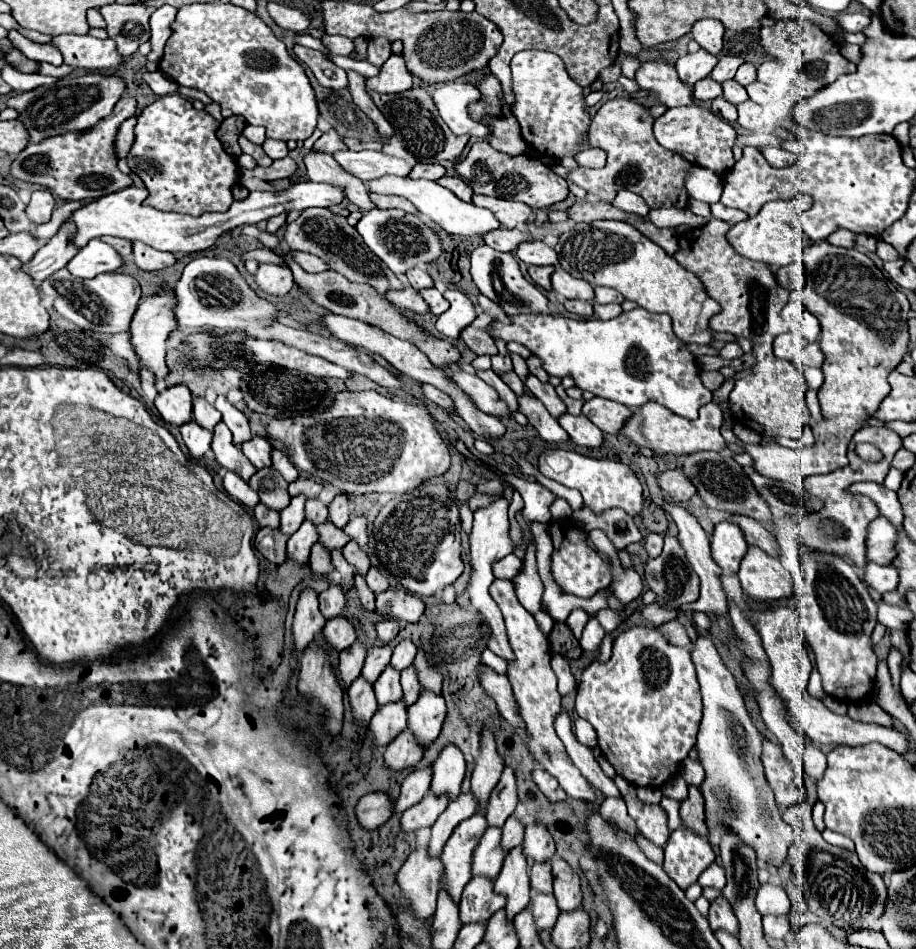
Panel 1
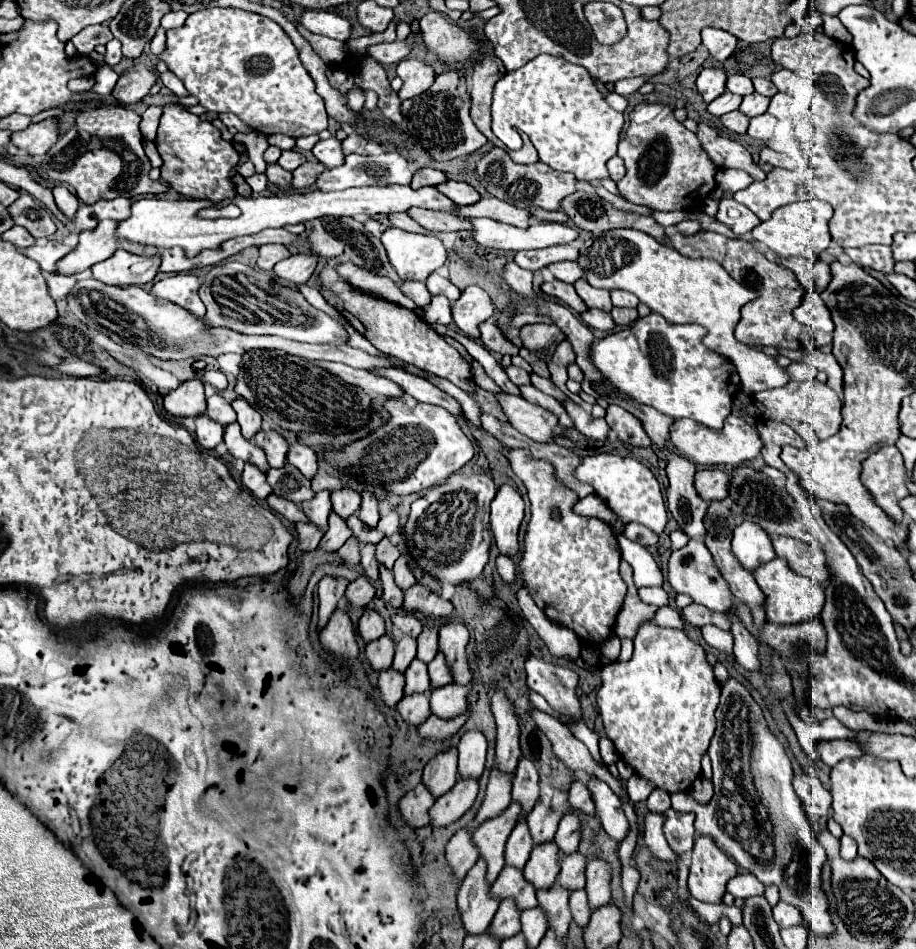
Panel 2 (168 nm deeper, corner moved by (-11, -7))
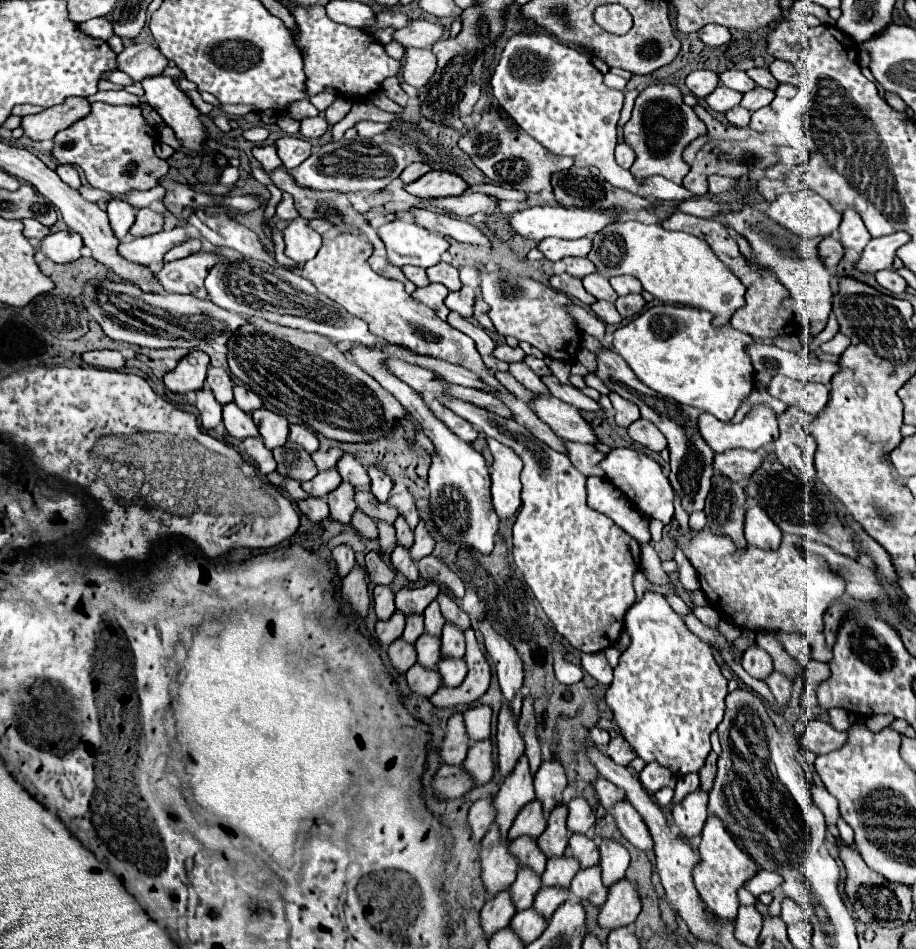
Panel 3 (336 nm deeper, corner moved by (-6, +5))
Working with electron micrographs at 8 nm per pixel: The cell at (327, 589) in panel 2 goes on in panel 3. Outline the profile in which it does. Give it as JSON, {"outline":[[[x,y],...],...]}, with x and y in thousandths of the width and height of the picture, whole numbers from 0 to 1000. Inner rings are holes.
{"outline":[[[368,575],[361,580],[364,592],[366,592],[366,601],[368,601],[368,609],[374,611],[385,599],[388,599],[388,584],[381,575]]]}

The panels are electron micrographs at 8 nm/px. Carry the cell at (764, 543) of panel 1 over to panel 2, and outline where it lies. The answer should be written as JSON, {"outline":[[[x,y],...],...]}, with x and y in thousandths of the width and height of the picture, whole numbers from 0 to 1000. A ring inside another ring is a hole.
{"outline":[[[845,565],[845,580],[847,586],[858,588],[862,599],[893,615],[904,615],[908,609],[908,603],[904,599],[904,590],[897,577],[884,575],[882,571],[858,567],[858,565]]]}

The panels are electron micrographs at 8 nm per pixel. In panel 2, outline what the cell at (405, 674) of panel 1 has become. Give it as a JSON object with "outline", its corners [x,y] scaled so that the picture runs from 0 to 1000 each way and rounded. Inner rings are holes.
{"outline":[[[478,687],[476,693],[467,700],[467,708],[469,708],[472,725],[478,725],[478,723],[485,723],[485,721],[493,719],[493,708],[491,708],[491,704],[489,704],[483,687]]]}

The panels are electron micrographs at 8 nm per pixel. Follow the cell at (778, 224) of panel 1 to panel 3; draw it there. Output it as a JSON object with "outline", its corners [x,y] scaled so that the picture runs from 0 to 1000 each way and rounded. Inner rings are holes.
{"outline":[[[885,200],[848,207],[835,226],[846,236],[859,240],[877,253],[903,249],[914,242],[918,234],[918,226],[912,223],[912,219],[907,219],[901,209]]]}

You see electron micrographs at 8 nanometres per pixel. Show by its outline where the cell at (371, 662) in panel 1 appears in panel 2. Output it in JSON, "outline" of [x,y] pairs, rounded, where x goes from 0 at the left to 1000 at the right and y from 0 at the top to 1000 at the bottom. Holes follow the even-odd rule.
{"outline":[[[441,670],[434,679],[432,679],[432,689],[430,689],[430,698],[428,704],[432,702],[434,706],[441,708],[441,704],[445,704],[445,700],[454,693],[454,672]]]}

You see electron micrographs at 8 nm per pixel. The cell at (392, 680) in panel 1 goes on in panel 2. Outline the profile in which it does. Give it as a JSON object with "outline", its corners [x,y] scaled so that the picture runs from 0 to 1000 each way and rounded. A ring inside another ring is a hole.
{"outline":[[[452,693],[450,700],[445,702],[443,710],[443,723],[441,723],[441,731],[454,731],[454,729],[467,729],[469,727],[469,717],[467,717],[467,702]]]}

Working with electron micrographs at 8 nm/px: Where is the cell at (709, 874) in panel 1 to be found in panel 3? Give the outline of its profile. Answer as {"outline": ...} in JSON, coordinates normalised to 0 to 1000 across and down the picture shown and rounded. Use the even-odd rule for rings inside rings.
{"outline":[[[826,917],[816,929],[813,929],[813,938],[818,938],[822,944],[829,944],[833,940],[844,940],[846,936],[850,936],[853,932],[853,923],[848,923],[846,919],[837,919],[837,917]]]}

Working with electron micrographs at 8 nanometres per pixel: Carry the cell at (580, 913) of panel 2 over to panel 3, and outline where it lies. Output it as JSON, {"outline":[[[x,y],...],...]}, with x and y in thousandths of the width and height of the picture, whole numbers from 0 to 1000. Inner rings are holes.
{"outline":[[[654,913],[632,917],[628,921],[621,938],[628,944],[632,944],[634,948],[641,948],[641,950],[645,950],[650,955],[656,955],[658,948],[663,946],[663,936],[658,936],[656,923],[654,923]]]}

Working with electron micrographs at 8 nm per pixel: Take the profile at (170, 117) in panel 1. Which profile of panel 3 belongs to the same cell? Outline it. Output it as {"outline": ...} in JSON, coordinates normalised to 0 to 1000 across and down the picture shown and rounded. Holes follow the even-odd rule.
{"outline":[[[167,80],[167,82],[160,82],[154,86],[156,89],[156,95],[158,95],[158,107],[178,124],[178,129],[191,139],[191,145],[193,150],[198,152],[198,156],[206,158],[206,160],[224,160],[224,150],[226,150],[226,135],[224,131],[219,129],[219,120],[217,116],[211,112],[209,103],[195,95],[195,91],[191,89],[189,82],[182,82],[182,80]]]}

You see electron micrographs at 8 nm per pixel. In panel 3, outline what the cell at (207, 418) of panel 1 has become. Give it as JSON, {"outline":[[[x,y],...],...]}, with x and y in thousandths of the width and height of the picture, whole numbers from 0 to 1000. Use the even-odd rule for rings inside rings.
{"outline":[[[228,388],[226,390],[226,400],[224,400],[224,409],[233,413],[235,421],[239,421],[239,426],[250,426],[254,424],[254,403],[248,390],[243,388]]]}

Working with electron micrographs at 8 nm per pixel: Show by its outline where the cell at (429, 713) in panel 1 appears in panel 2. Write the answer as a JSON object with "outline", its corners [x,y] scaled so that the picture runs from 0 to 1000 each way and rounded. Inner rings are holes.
{"outline":[[[487,721],[485,725],[474,725],[469,731],[472,752],[480,757],[496,757],[509,748],[511,725],[504,721]]]}

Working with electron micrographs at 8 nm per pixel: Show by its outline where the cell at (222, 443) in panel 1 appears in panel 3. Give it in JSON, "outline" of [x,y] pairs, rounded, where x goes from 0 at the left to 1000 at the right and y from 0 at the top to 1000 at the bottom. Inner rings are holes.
{"outline":[[[257,424],[243,428],[243,447],[246,447],[248,455],[250,455],[254,462],[265,464],[265,462],[283,459],[281,449],[278,449],[276,443],[274,443],[274,436],[267,436],[265,432],[261,432]]]}

